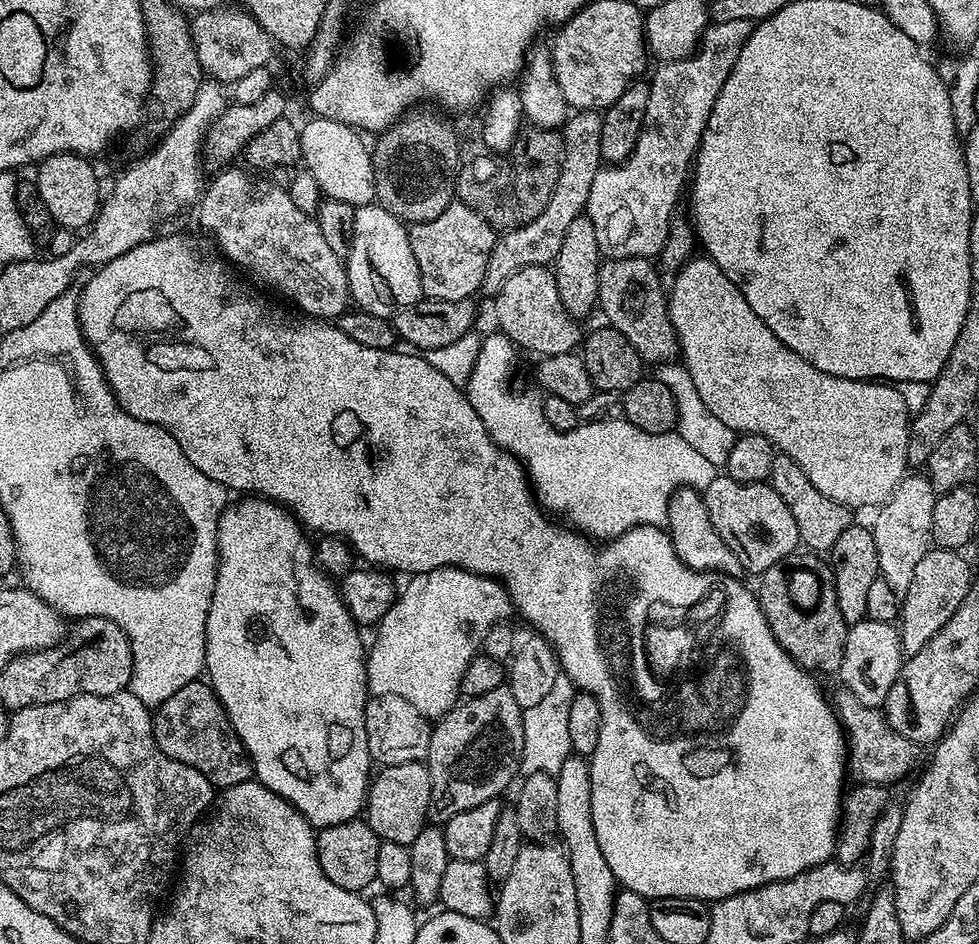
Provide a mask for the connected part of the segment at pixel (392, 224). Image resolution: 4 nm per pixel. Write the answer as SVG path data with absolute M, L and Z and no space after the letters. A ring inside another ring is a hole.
M379 202L356 208L346 267L348 294L361 312L391 318L399 308L422 299L418 262L414 262L414 250L410 250L408 228L403 220L387 212Z

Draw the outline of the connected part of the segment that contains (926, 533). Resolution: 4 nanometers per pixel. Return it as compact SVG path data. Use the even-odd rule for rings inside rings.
M905 475L904 481L896 487L894 494L890 494L890 498L879 505L875 513L876 521L871 521L874 546L878 546L881 577L890 582L890 588L901 598L906 594L910 581L914 579L914 569L918 567L918 562L922 562L922 558L933 547L932 523L937 495L927 475Z

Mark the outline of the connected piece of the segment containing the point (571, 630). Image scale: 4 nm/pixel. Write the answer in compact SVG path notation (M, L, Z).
M177 234L173 236L159 237L157 240L146 242L142 246L134 246L134 250L126 250L118 258L100 265L91 273L92 276L84 284L84 289L79 289L78 303L76 313L80 319L80 328L84 332L84 341L96 356L100 369L104 372L106 382L111 386L112 392L116 396L116 401L126 409L134 418L142 422L156 424L164 429L167 435L171 436L175 443L179 444L181 452L198 466L206 478L214 478L226 489L236 494L255 494L264 497L266 500L274 500L276 503L287 508L305 529L313 530L317 528L317 533L330 536L342 536L347 540L352 551L365 565L375 566L381 570L391 570L396 572L408 572L415 574L417 572L429 572L439 568L465 568L467 572L477 572L480 576L491 576L493 580L500 581L504 589L512 597L512 607L517 613L521 612L525 616L527 623L536 631L540 632L552 644L552 649L556 651L556 659L560 661L563 675L569 677L572 683L581 692L588 692L595 698L602 714L602 726L598 730L598 746L590 758L589 776L590 776L590 805L593 810L594 831L598 838L599 849L606 858L607 865L613 871L617 885L621 889L633 892L643 896L645 900L651 902L661 900L662 898L686 898L687 900L703 900L705 902L715 902L725 900L734 894L749 892L755 888L761 888L767 884L773 884L779 880L789 880L798 873L810 870L819 864L829 863L833 859L836 851L836 833L842 815L842 797L846 792L846 783L844 784L844 772L846 773L846 737L844 730L840 726L840 717L836 715L835 708L832 707L829 697L824 696L822 689L816 685L817 677L813 673L803 669L796 663L786 650L774 638L774 634L768 625L766 614L762 610L757 593L752 592L743 584L743 579L734 576L725 576L722 572L695 572L674 550L672 540L668 537L667 531L663 527L654 525L639 525L637 528L626 530L620 536L604 543L590 542L589 537L573 530L568 526L561 526L555 519L550 518L549 513L541 508L535 495L534 489L530 483L530 477L524 470L524 465L511 456L508 451L496 444L494 438L486 430L482 418L470 406L465 389L450 381L442 370L436 370L428 358L420 354L400 353L397 350L387 352L386 350L370 350L370 346L361 346L359 342L354 342L347 334L342 334L342 330L335 323L327 320L321 320L315 316L307 314L295 314L291 316L284 308L279 308L276 304L271 304L260 292L255 292L248 283L253 283L254 277L250 270L238 268L235 266L226 266L224 251L218 238L211 238L204 234L200 236L184 236Z

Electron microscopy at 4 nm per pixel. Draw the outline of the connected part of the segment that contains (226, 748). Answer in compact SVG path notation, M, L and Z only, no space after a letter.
M203 679L191 680L186 686L182 686L182 690L178 690L178 694L170 694L166 702L155 705L152 712L152 737L154 742L158 742L158 750L162 750L162 754L198 770L198 774L202 774L212 783L213 789L223 790L238 786L238 782L253 779L252 759L242 746L238 734L232 729L230 718L222 702L216 697L212 685Z

